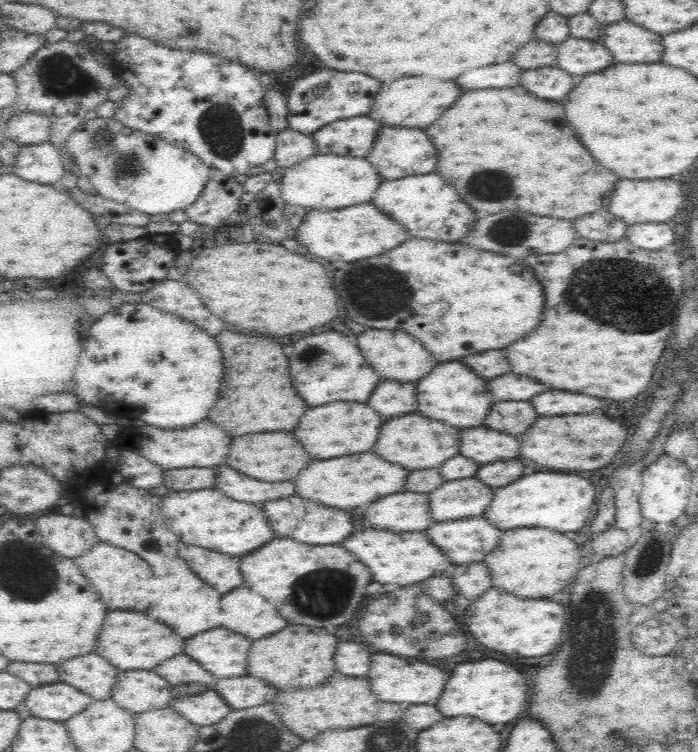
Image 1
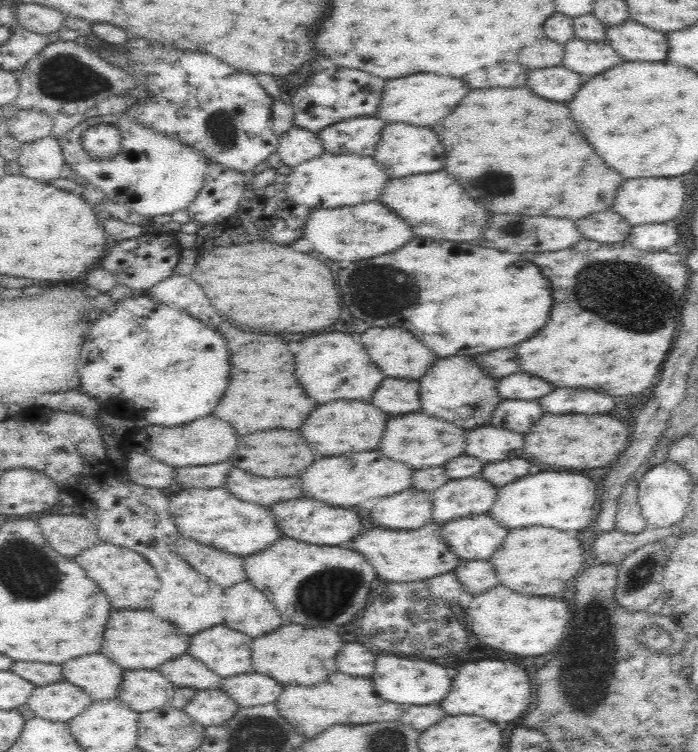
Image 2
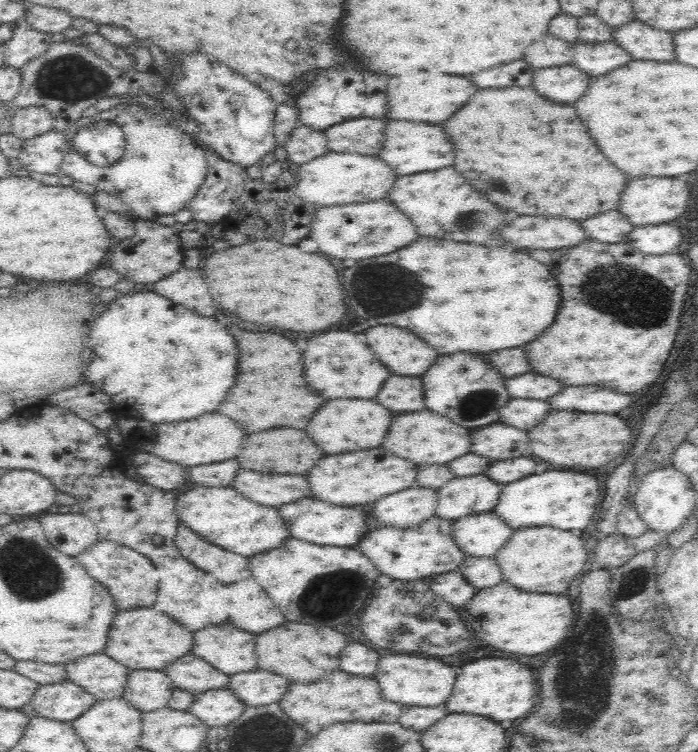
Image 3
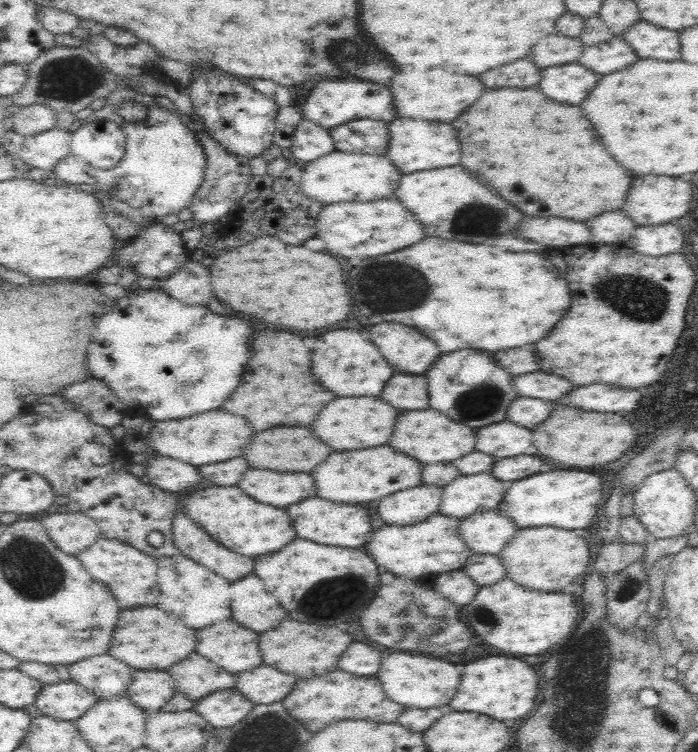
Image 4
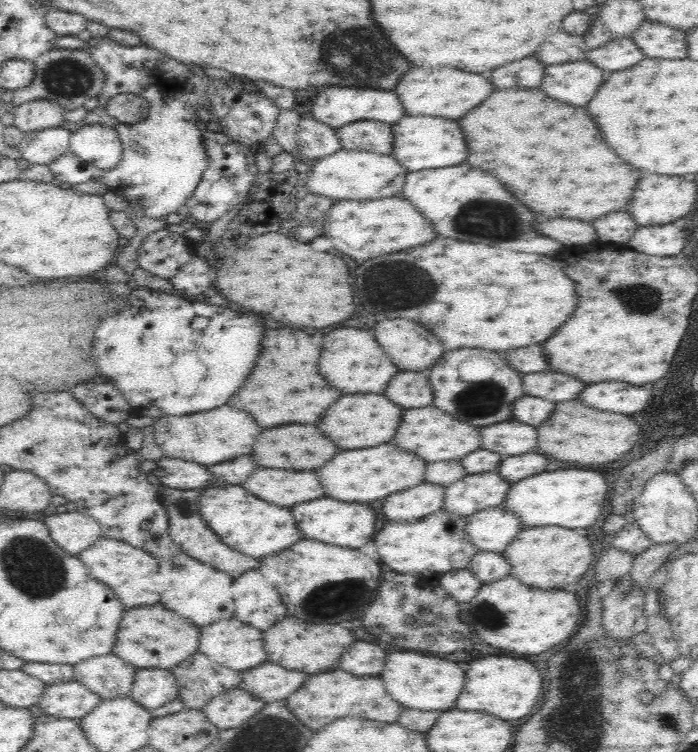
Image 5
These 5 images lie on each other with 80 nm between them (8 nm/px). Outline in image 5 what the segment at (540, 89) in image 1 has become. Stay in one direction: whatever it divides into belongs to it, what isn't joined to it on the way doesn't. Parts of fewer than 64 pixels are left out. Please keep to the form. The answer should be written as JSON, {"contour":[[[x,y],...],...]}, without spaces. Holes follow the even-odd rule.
{"contour":[[[586,60],[553,64],[546,66],[542,90],[570,106],[584,106],[604,78],[608,78],[606,72]]]}

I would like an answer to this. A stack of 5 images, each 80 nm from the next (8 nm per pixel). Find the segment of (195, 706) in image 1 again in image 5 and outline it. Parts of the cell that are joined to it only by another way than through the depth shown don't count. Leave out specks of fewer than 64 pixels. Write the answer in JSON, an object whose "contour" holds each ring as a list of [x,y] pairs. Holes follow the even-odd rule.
{"contour":[[[238,686],[216,694],[208,700],[201,712],[216,728],[228,730],[252,718],[262,706],[264,703]]]}

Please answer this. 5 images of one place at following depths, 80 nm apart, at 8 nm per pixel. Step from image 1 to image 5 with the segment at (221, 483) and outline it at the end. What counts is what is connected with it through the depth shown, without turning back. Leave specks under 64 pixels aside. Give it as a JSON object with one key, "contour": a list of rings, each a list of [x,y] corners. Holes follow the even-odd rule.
{"contour":[[[260,468],[240,485],[256,498],[286,508],[320,498],[324,494],[314,472],[284,472],[274,468]]]}

